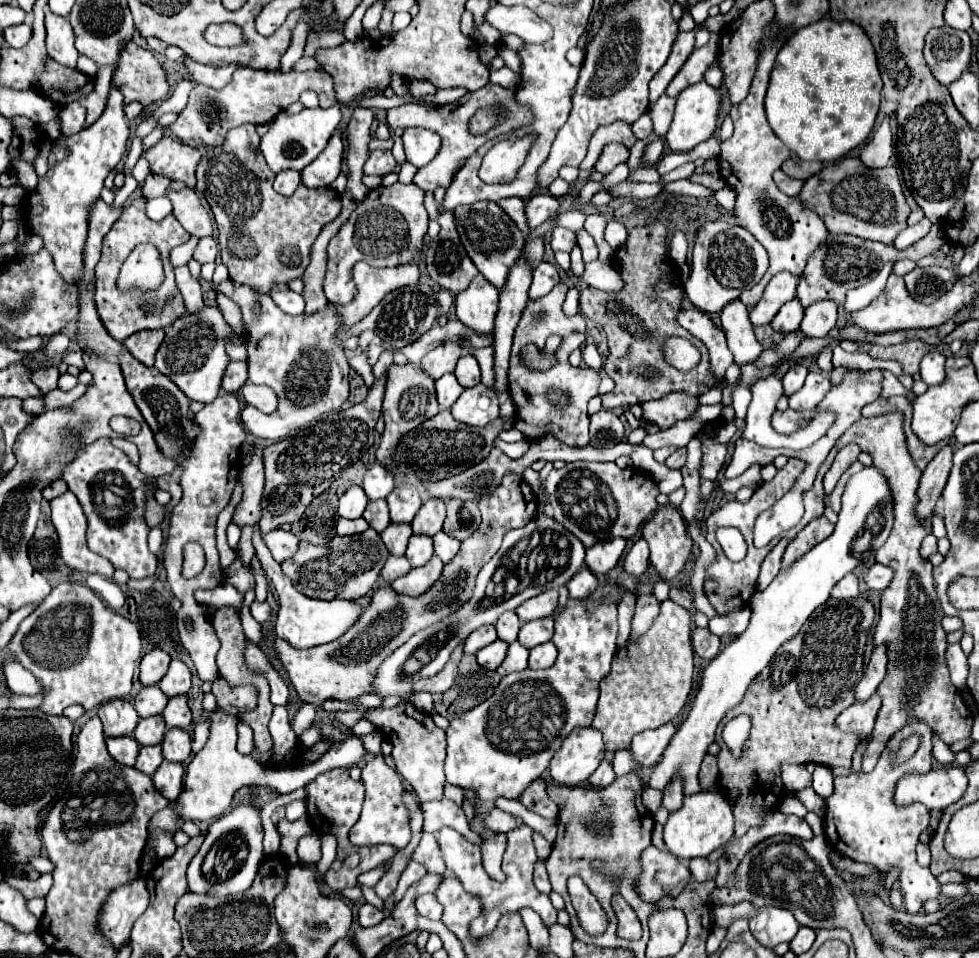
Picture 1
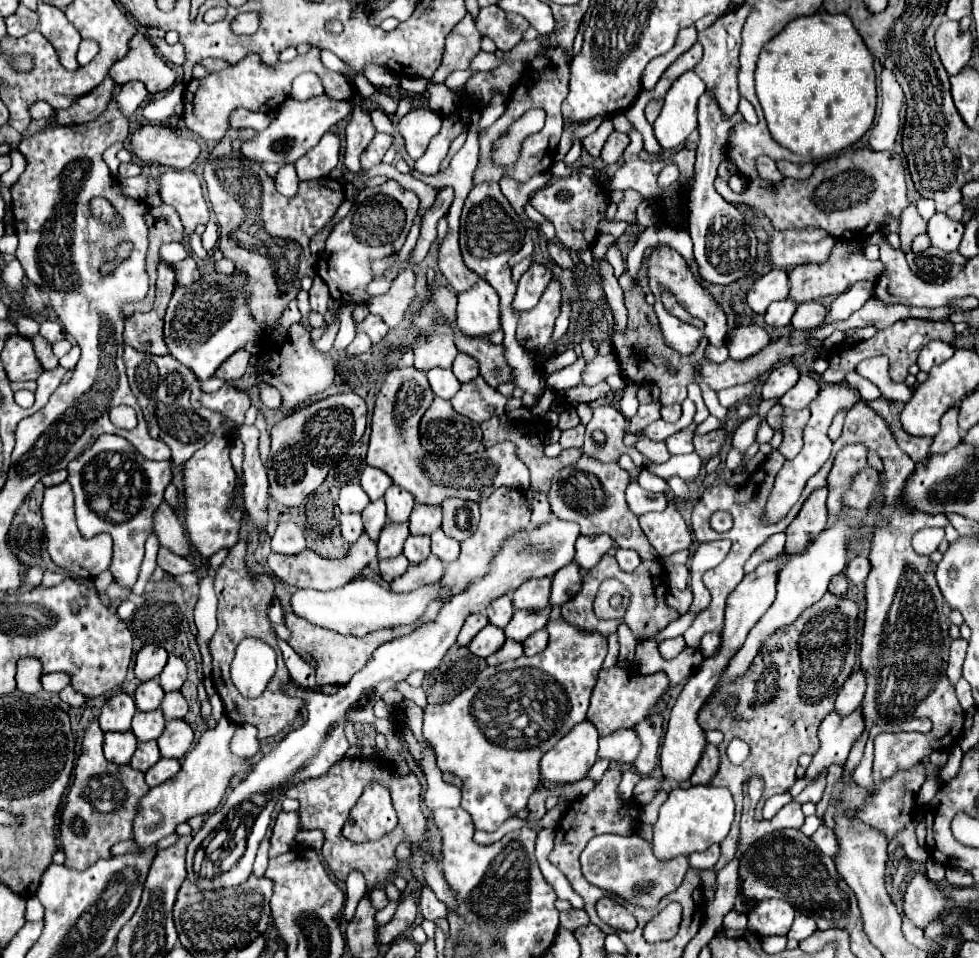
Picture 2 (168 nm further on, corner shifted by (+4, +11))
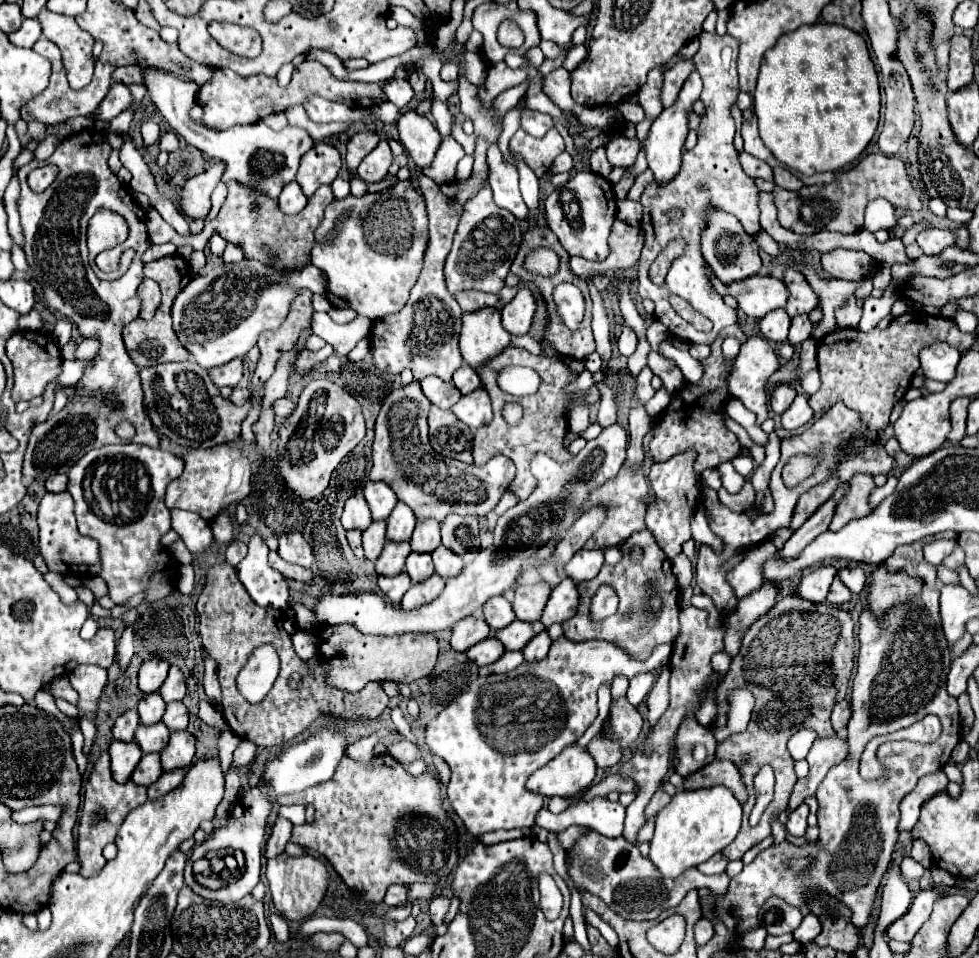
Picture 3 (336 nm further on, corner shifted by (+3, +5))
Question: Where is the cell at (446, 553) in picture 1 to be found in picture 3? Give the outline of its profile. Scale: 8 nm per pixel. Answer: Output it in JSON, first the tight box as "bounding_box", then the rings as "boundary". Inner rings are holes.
{"bounding_box":[432,546,464,578],"boundary":[[[438,546],[434,552],[432,552],[432,558],[434,558],[434,566],[436,566],[436,574],[440,574],[442,578],[452,578],[456,576],[464,562],[458,554],[452,554],[452,550],[448,550],[446,546]]]}

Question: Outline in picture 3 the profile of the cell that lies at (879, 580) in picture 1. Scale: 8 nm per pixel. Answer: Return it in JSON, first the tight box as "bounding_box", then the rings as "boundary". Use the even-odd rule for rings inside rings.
{"bounding_box":[838,566,866,594],"boundary":[[[846,566],[838,572],[838,576],[854,594],[860,594],[866,588],[866,572],[860,566]]]}

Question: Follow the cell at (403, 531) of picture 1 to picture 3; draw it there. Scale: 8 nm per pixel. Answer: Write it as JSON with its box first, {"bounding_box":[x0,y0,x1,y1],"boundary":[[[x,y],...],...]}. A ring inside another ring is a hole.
{"bounding_box":[376,540,410,576],"boundary":[[[388,540],[384,544],[382,554],[376,560],[376,572],[396,576],[398,572],[404,570],[404,562],[406,562],[408,554],[410,554],[410,542],[392,542],[392,540]]]}

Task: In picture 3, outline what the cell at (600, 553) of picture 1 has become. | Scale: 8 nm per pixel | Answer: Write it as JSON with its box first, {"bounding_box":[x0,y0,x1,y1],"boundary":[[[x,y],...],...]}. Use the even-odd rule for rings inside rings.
{"bounding_box":[564,548,604,582],"boundary":[[[582,548],[564,566],[564,572],[574,582],[584,582],[584,580],[596,578],[596,574],[600,572],[602,564],[604,564],[604,552],[600,548],[598,550],[586,550],[586,548]]]}

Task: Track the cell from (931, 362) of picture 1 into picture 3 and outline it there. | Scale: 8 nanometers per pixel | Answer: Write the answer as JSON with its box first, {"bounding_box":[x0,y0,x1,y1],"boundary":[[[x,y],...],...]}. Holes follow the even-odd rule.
{"bounding_box":[920,342,960,382],"boundary":[[[946,342],[930,344],[920,352],[920,364],[924,376],[940,382],[950,382],[950,378],[956,372],[958,360],[960,360],[960,352]]]}

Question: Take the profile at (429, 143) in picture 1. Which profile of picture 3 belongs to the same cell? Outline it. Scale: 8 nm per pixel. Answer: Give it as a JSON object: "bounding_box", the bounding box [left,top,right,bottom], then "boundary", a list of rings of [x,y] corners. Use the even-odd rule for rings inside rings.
{"bounding_box":[398,110,442,168],"boundary":[[[410,110],[400,116],[398,132],[400,132],[400,140],[402,140],[404,148],[410,152],[414,164],[418,168],[426,168],[432,162],[432,158],[442,142],[438,128],[426,116],[420,116],[418,112]]]}

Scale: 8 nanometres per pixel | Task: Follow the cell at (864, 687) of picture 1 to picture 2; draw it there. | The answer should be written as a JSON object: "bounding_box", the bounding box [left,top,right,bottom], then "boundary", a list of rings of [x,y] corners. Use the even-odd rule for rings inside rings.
{"bounding_box":[835,670,865,716],"boundary":[[[863,670],[851,674],[847,678],[847,682],[843,684],[837,700],[835,700],[835,712],[839,716],[847,716],[851,712],[855,712],[859,706],[861,706],[861,700],[863,700],[863,694],[865,694],[865,674]]]}

